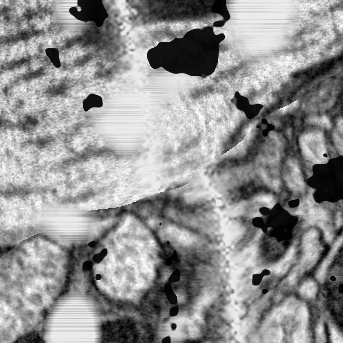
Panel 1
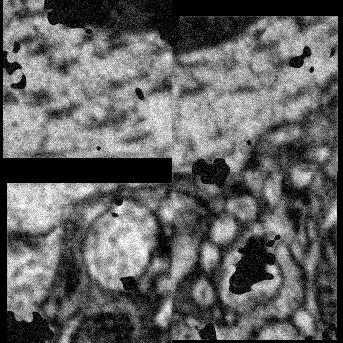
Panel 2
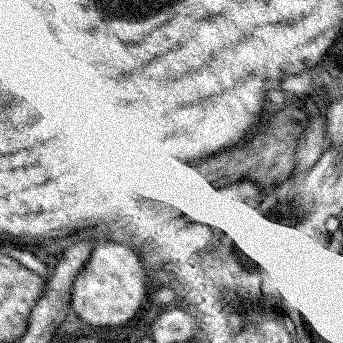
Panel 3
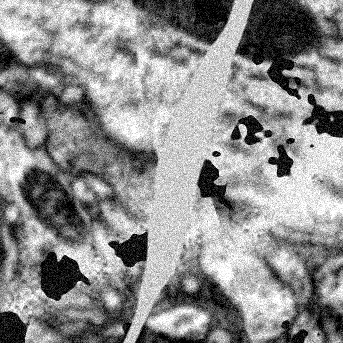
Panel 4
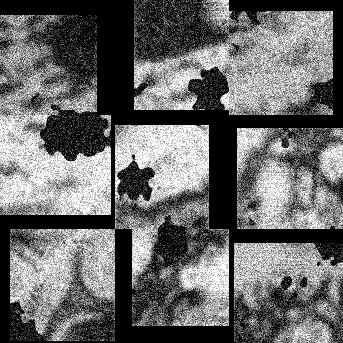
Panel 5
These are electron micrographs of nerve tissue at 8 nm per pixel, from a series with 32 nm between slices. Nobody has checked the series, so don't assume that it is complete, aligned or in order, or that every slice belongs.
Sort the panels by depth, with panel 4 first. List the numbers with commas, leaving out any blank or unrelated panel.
4, 3, 5, 1, 2

